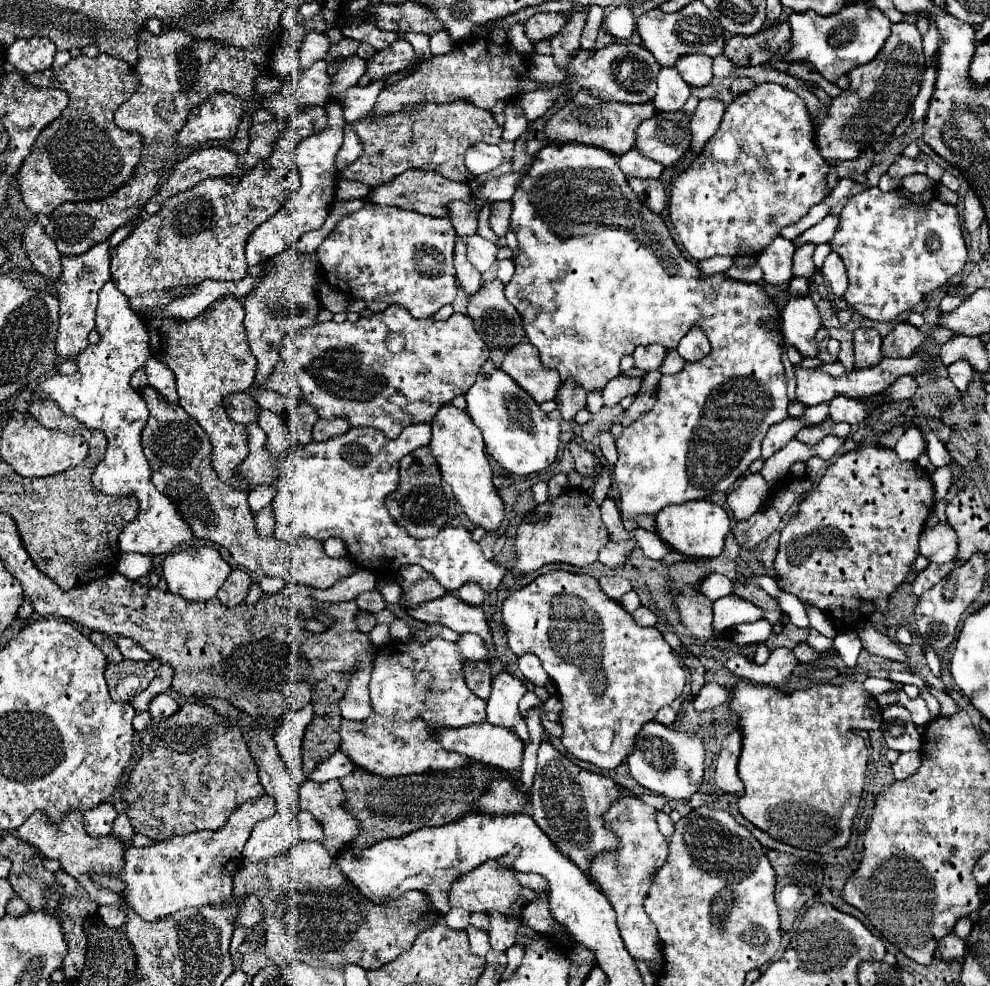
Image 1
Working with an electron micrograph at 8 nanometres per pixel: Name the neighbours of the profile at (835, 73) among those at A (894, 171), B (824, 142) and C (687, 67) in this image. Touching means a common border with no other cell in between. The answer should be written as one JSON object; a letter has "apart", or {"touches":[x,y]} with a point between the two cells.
{"A":"apart","B":{"touches":[877,53]},"C":"apart"}

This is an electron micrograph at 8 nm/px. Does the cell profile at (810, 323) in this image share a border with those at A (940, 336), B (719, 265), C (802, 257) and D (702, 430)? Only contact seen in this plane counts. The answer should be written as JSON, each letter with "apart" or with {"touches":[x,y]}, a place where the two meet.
{"A":"apart","B":"apart","C":"apart","D":{"touches":[780,327]}}

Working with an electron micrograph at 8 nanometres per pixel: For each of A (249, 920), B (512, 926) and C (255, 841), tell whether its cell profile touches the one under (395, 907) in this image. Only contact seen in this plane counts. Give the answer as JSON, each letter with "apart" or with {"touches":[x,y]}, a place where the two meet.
{"A":{"touches":[260,905]},"B":"apart","C":{"touches":[269,857]}}

